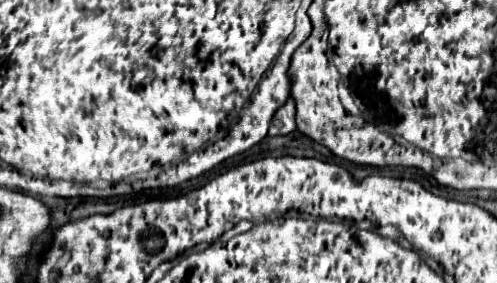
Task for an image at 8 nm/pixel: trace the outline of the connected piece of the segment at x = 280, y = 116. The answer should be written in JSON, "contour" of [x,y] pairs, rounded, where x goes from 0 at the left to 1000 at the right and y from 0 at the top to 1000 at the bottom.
{"contour":[[[579,353],[567,382],[555,389],[551,417],[547,417],[547,438],[543,438],[543,481],[575,481],[584,466],[596,459],[596,431],[592,431],[592,360]]]}

